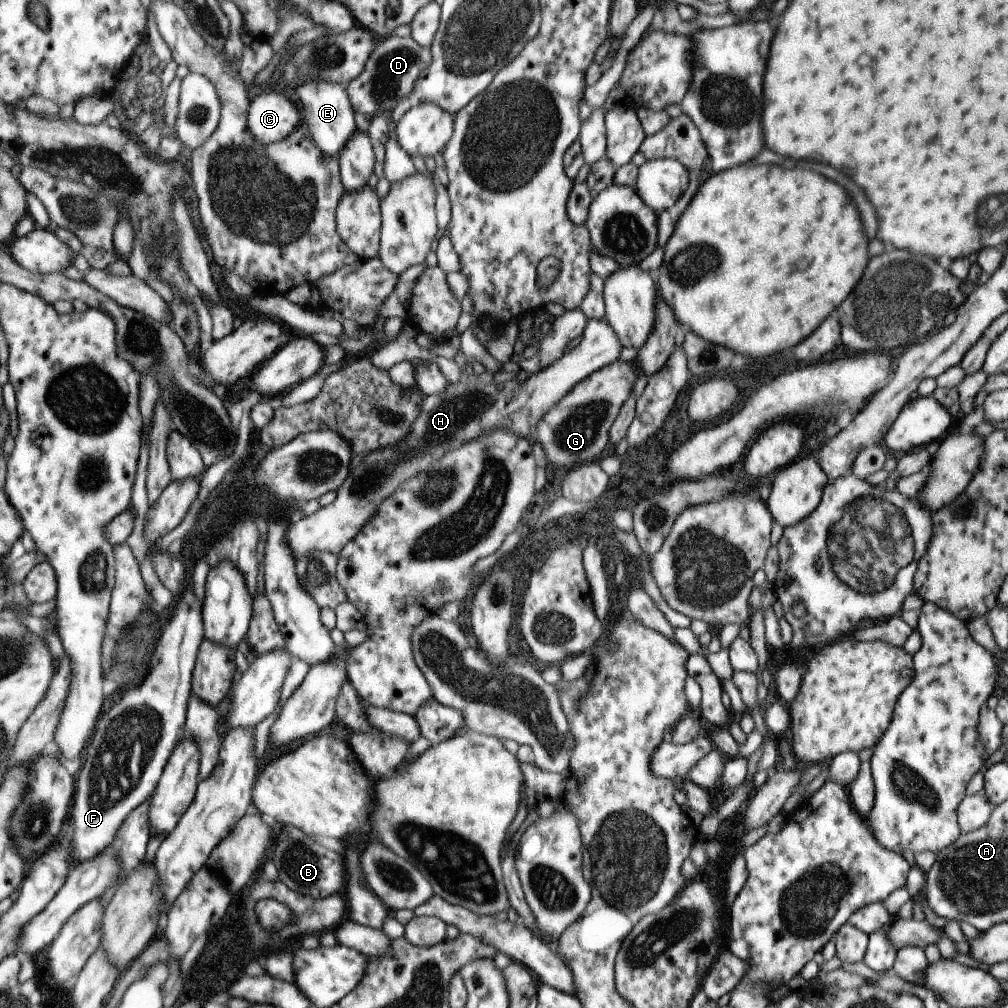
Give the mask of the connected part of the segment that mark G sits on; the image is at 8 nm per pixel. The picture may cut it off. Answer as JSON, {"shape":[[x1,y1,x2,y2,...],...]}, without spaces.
{"shape":[[637,358,632,361,617,359,593,371,551,407,535,427,547,462,556,468,563,466,568,471,575,465,596,460,607,446,609,426,632,392,631,386,638,374,644,375]]}

